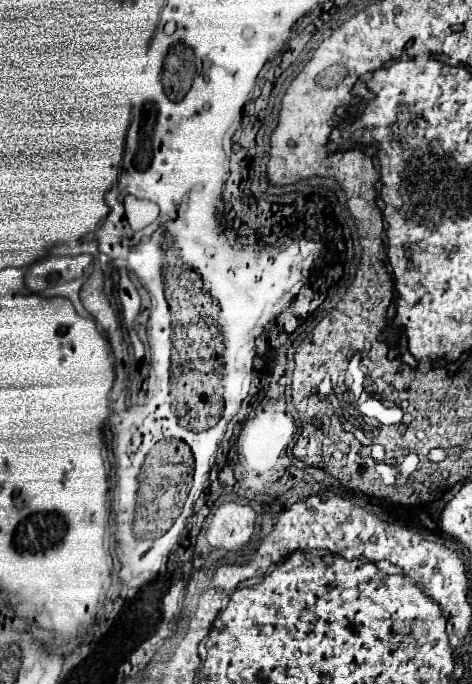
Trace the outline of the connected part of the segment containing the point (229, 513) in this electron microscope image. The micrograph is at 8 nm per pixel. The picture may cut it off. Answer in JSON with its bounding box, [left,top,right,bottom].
[207,501,255,551]

